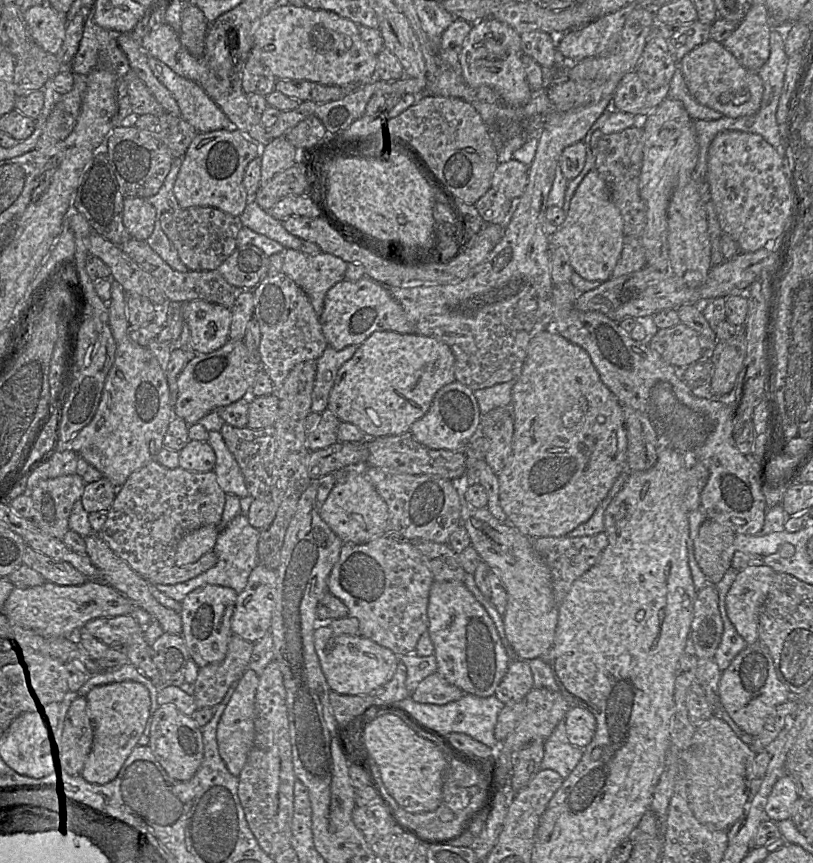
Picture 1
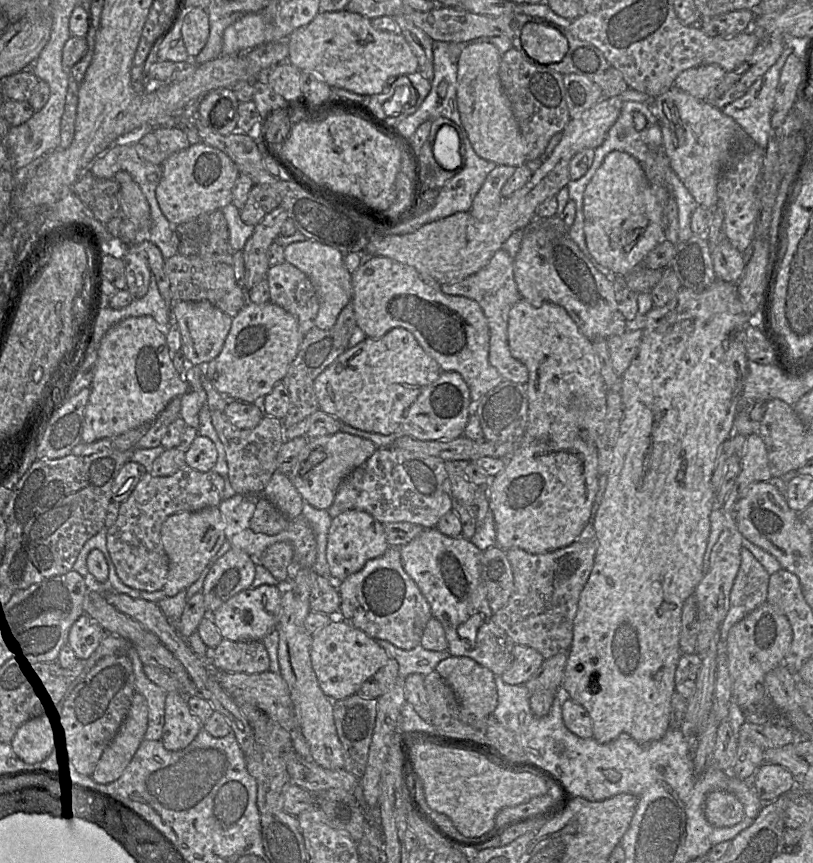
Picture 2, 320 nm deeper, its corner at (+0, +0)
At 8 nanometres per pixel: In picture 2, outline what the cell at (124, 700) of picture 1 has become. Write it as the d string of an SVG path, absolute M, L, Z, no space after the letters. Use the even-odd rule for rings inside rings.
M135 692L126 718L103 751L91 778L102 784L118 779L144 739L146 729L147 705L144 697Z

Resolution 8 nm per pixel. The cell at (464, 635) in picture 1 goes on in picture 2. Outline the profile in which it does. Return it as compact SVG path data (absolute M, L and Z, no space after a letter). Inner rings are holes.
M437 527L424 530L399 549L405 572L428 601L432 616L443 626L450 656L469 657L501 676L512 662L515 643L494 621L480 577L483 552L463 536L446 536Z

